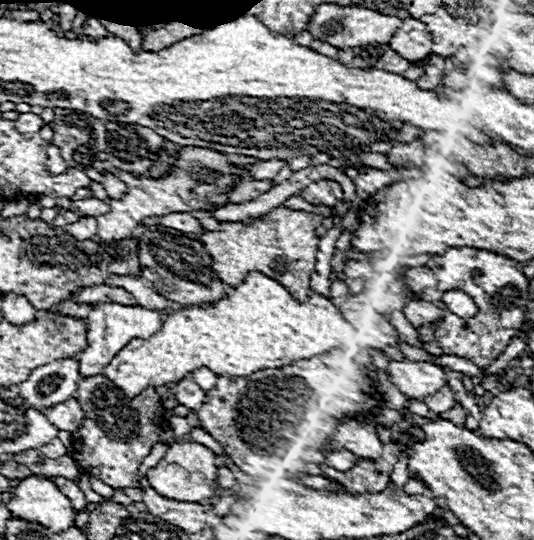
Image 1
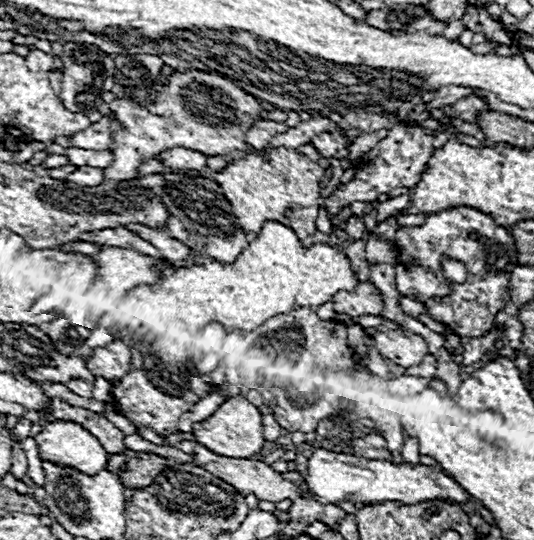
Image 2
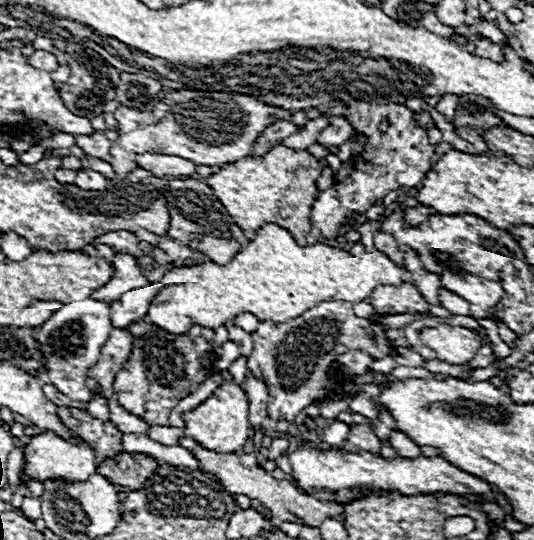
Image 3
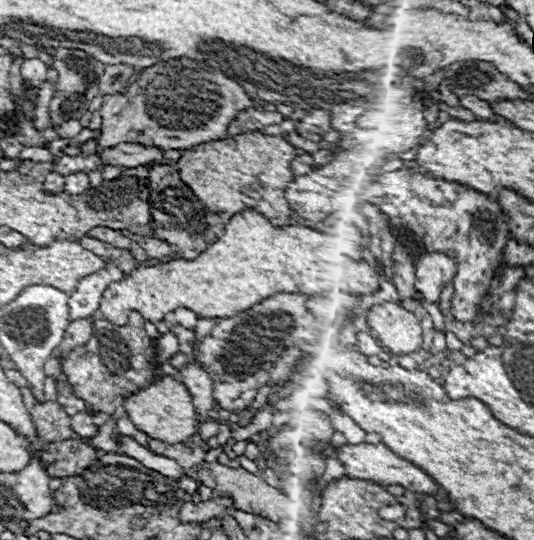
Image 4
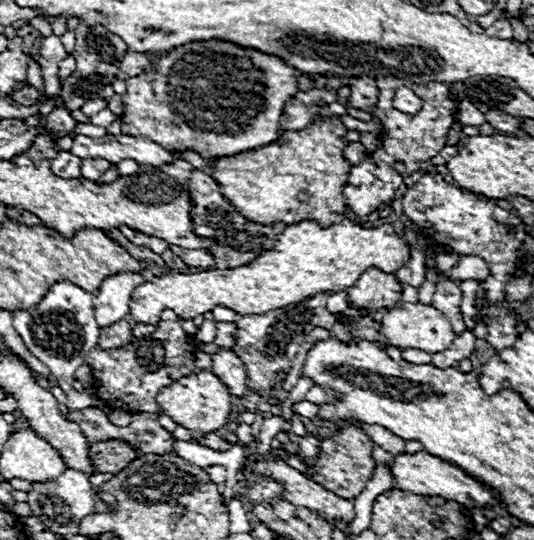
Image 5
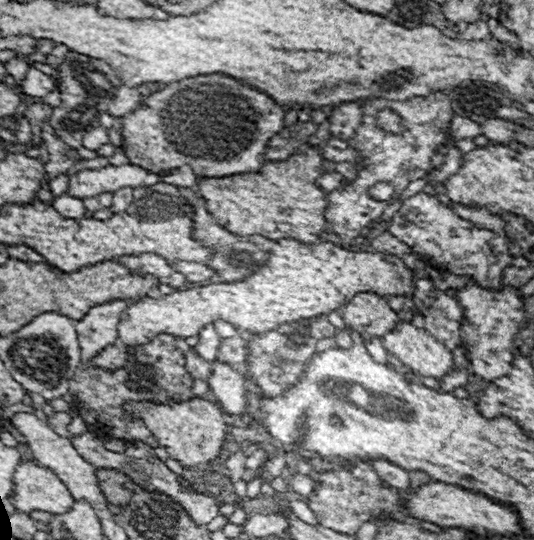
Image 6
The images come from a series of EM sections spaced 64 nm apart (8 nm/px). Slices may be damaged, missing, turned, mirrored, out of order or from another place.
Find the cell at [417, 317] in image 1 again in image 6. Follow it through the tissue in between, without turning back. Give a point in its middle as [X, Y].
[489, 350]

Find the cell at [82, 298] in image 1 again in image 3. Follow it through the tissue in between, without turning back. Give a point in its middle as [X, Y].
[127, 242]

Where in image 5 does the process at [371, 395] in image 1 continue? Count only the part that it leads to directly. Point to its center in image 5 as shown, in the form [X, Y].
[267, 343]

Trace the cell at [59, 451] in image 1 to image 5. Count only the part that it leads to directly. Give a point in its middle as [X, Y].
[66, 328]

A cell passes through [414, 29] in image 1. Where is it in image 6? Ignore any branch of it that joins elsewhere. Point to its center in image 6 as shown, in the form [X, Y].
[464, 8]

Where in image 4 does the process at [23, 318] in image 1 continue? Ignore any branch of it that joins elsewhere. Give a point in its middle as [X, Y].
[4, 234]

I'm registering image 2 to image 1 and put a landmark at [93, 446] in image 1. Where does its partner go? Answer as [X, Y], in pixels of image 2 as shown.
[133, 392]

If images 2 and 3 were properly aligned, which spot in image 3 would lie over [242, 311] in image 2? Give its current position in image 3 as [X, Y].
[273, 303]

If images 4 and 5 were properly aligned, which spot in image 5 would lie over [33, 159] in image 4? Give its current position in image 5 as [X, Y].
[49, 135]

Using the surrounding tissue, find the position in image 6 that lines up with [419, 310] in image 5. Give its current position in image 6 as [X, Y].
[416, 332]

